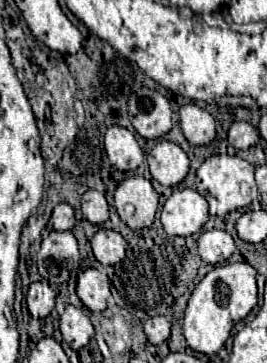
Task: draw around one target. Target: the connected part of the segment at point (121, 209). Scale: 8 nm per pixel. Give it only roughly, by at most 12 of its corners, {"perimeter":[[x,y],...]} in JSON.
{"perimeter":[[140,176],[114,192],[120,220],[138,230],[154,222],[158,194]]}

